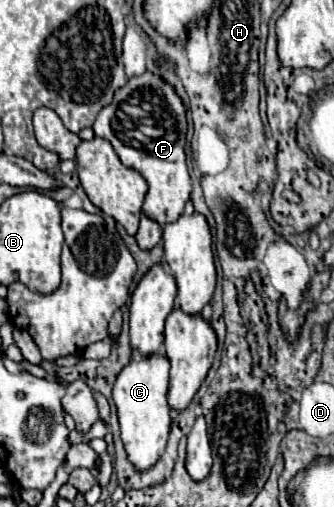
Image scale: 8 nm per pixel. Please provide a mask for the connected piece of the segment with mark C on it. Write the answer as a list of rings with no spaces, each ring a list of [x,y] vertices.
[[[152,353],[140,361],[130,361],[114,383],[114,403],[118,407],[118,421],[128,459],[136,469],[150,469],[164,453],[170,433],[170,405],[166,401],[170,361],[166,355]]]

